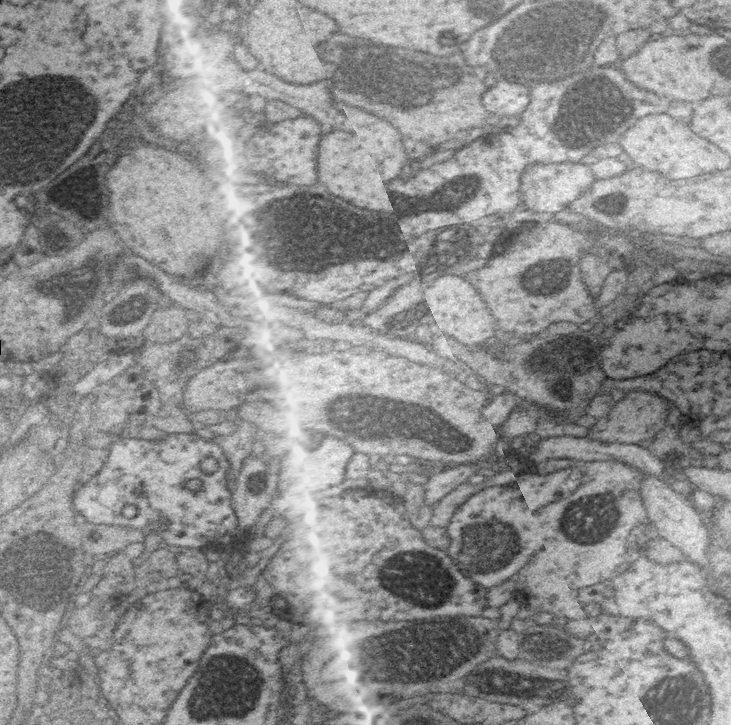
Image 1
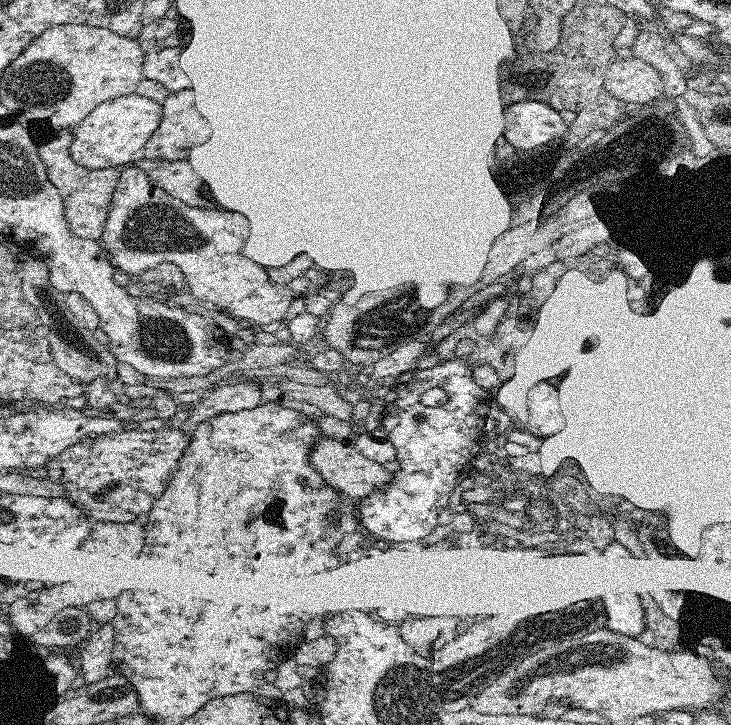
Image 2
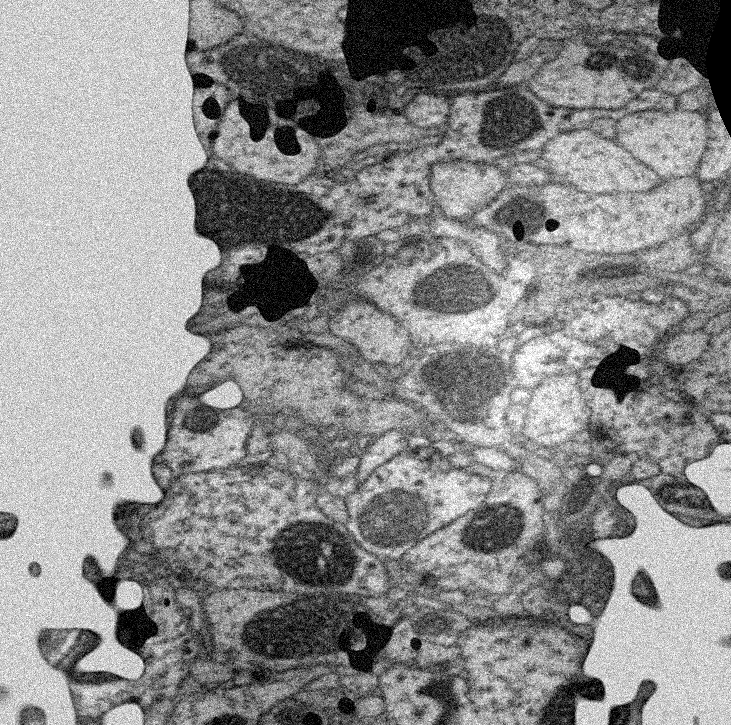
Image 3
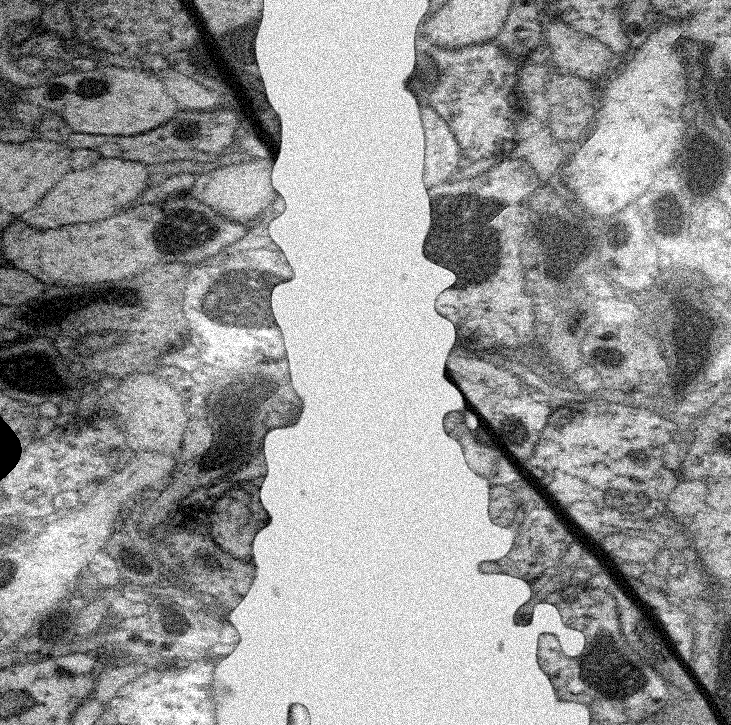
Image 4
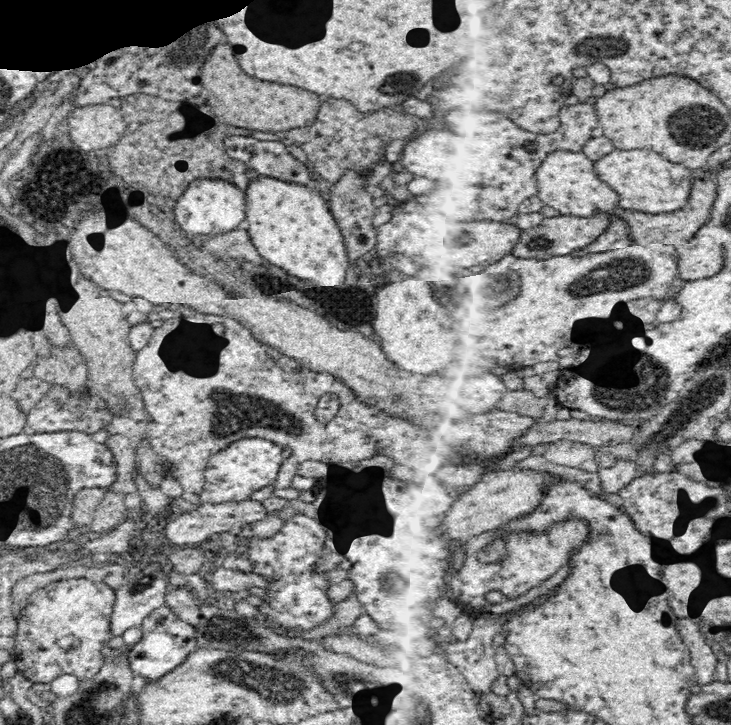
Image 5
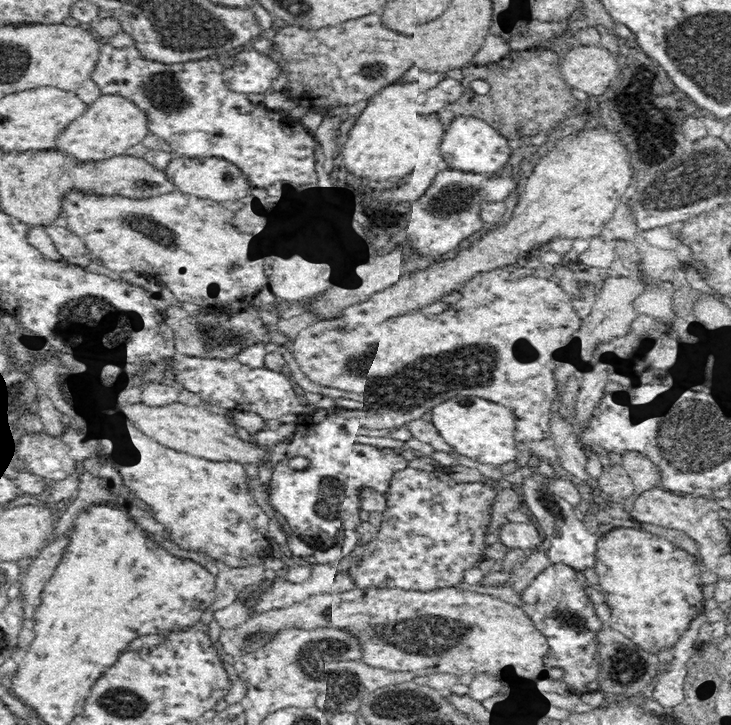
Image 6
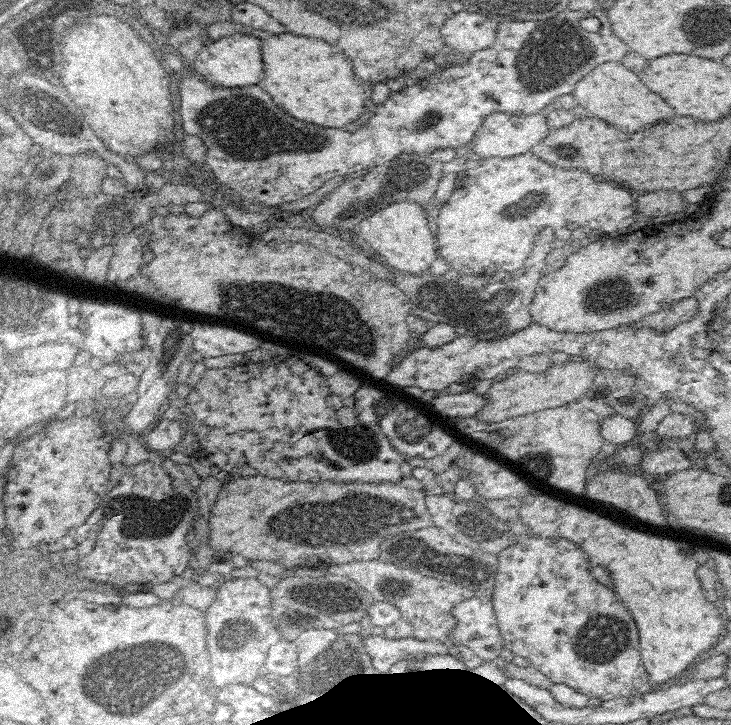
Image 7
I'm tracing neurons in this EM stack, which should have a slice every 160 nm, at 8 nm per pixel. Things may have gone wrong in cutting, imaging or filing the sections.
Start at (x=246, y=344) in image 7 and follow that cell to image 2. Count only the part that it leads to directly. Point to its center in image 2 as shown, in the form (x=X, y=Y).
(x=535, y=408)

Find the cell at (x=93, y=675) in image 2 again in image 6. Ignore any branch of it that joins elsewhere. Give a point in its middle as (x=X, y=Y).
(x=40, y=571)

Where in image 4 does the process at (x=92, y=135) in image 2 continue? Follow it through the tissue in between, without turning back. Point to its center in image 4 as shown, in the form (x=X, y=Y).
(x=15, y=176)

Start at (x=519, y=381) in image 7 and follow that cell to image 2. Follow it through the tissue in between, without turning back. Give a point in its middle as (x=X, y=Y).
(x=336, y=462)

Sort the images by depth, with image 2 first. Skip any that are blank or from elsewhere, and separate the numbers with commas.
2, 5, 6, 7, 1, 3, 4

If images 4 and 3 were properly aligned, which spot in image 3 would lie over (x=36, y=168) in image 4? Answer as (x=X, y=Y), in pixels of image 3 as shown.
(x=660, y=137)

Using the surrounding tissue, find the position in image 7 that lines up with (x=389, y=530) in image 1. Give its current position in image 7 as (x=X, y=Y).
(x=313, y=398)

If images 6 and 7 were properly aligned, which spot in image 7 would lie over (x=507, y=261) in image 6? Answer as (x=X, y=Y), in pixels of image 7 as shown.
(x=189, y=188)

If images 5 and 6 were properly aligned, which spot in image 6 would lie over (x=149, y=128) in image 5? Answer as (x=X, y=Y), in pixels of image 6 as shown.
(x=538, y=78)

